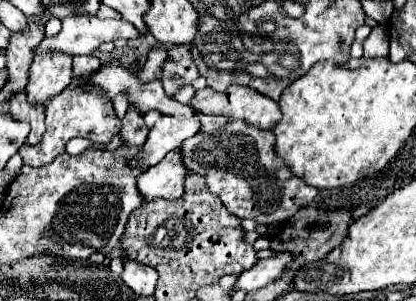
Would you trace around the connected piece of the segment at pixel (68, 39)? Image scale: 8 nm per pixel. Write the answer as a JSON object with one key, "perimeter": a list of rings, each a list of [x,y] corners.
{"perimeter":[[[70,16],[62,20],[62,30],[56,36],[44,36],[34,50],[36,56],[62,52],[68,56],[92,54],[102,42],[114,42],[118,38],[140,36],[126,20],[100,20],[96,16]]]}

